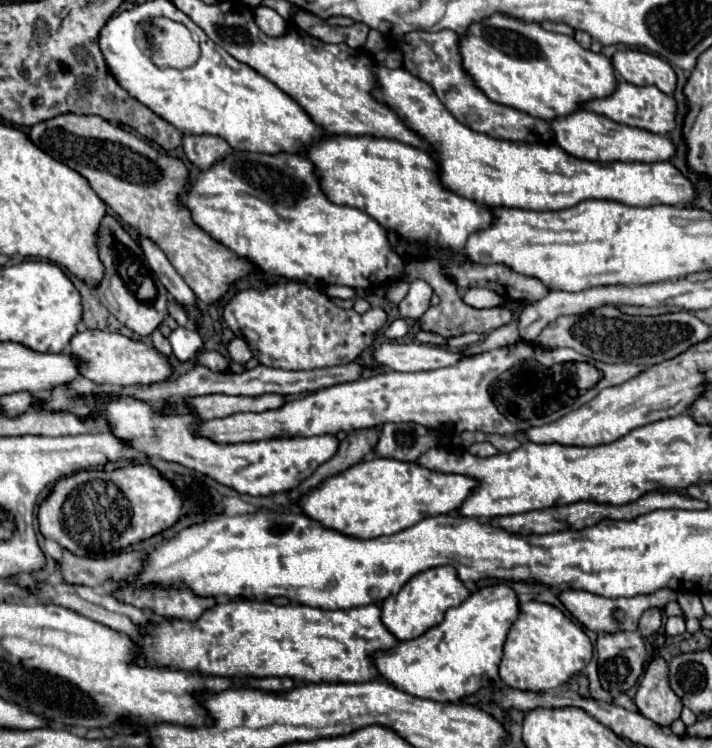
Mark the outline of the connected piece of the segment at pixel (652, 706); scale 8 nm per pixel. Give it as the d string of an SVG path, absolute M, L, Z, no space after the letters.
M656 650L638 684L634 702L640 714L656 724L670 726L672 720L680 718L682 700L672 692L672 686L668 684L668 662Z

